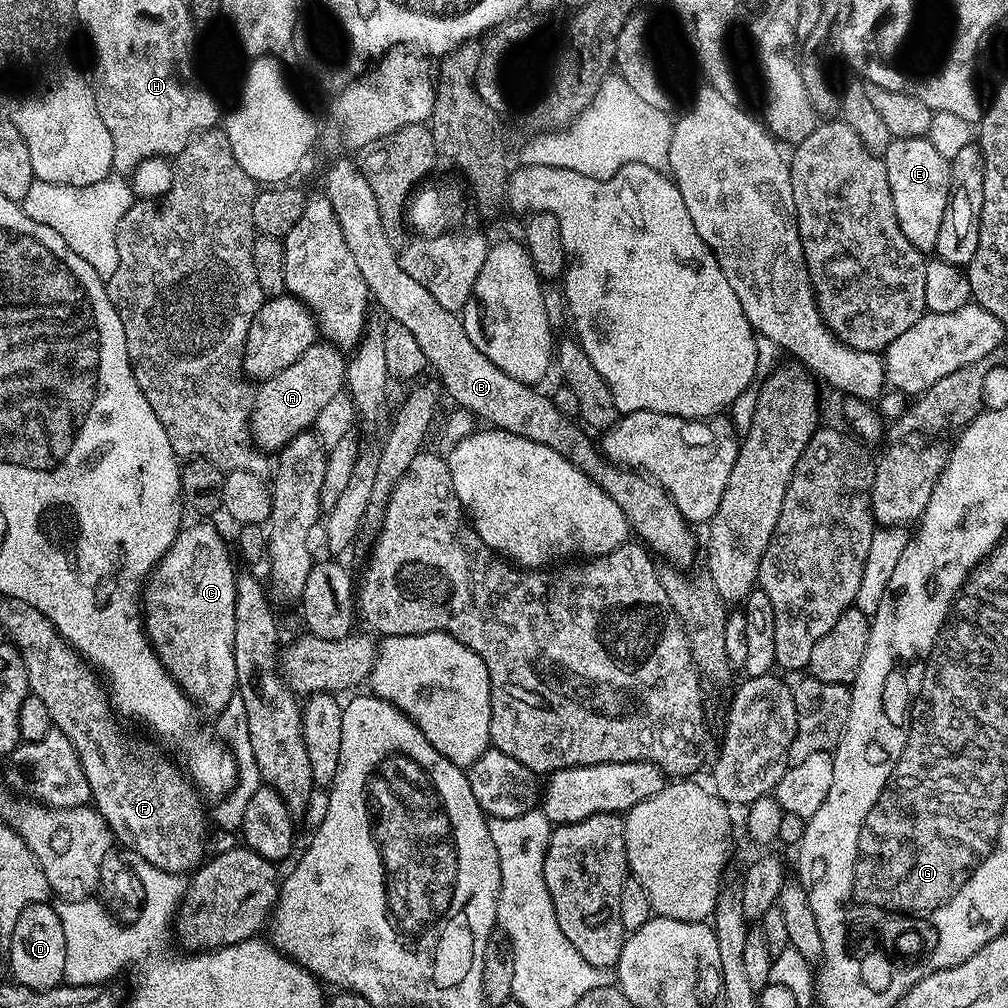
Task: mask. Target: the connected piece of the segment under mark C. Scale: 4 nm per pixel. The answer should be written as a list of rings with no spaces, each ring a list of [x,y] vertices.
[[[196,522],[176,533],[176,541],[166,550],[164,557],[157,562],[152,570],[151,576],[146,581],[146,587],[142,592],[142,623],[144,635],[152,643],[152,649],[156,652],[156,657],[162,662],[162,666],[176,679],[180,689],[188,696],[188,699],[196,705],[201,713],[220,713],[230,702],[230,698],[237,695],[236,691],[236,671],[234,670],[234,602],[236,601],[236,577],[237,571],[232,570],[232,560],[228,557],[228,548],[224,545],[224,540],[220,537],[218,529],[212,522]]]

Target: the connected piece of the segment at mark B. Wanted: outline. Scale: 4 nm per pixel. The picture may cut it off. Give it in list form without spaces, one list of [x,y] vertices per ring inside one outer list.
[[[336,160],[328,168],[328,173],[324,176],[324,184],[323,195],[328,197],[330,206],[334,206],[334,218],[338,218],[338,226],[342,226],[342,238],[346,238],[346,247],[350,249],[354,263],[358,265],[358,270],[366,282],[369,297],[375,303],[376,300],[380,303],[381,310],[386,314],[385,317],[402,322],[402,326],[406,326],[406,330],[410,330],[410,335],[417,340],[422,354],[426,354],[428,368],[437,372],[433,373],[438,377],[443,391],[447,395],[449,392],[460,403],[457,405],[463,411],[472,413],[473,417],[479,418],[481,421],[483,421],[482,419],[488,420],[484,422],[487,422],[491,427],[500,428],[503,432],[513,432],[522,438],[530,438],[534,442],[550,446],[555,452],[561,452],[563,456],[568,457],[592,481],[598,486],[602,486],[602,490],[606,490],[606,494],[610,494],[610,498],[614,498],[614,502],[618,502],[618,506],[624,511],[624,517],[628,520],[629,529],[635,535],[637,532],[641,536],[639,539],[657,557],[660,555],[664,562],[667,562],[671,567],[681,570],[691,569],[688,567],[691,566],[692,559],[696,556],[696,540],[692,537],[694,528],[674,506],[672,500],[668,497],[668,493],[655,480],[645,478],[639,471],[629,470],[611,462],[606,462],[603,455],[598,451],[597,445],[596,448],[592,445],[591,438],[593,439],[593,437],[575,419],[559,413],[557,408],[554,407],[551,395],[544,393],[543,396],[542,393],[535,392],[537,390],[535,387],[524,384],[521,380],[510,378],[508,374],[498,370],[474,346],[474,342],[470,342],[470,338],[464,329],[463,319],[457,313],[446,310],[446,306],[440,305],[434,299],[434,294],[430,294],[430,290],[426,290],[426,286],[422,286],[422,282],[410,278],[410,274],[406,274],[406,270],[402,270],[397,249],[388,241],[388,235],[380,221],[378,202],[374,198],[374,192],[370,190],[370,184],[366,182],[366,178],[360,172],[359,167],[353,161],[351,164],[348,160]]]

